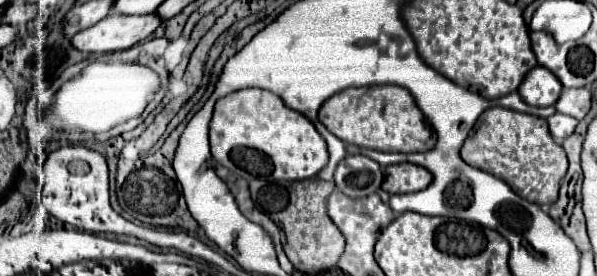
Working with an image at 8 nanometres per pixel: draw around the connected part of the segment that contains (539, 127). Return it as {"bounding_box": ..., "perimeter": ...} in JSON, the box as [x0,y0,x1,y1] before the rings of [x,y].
{"bounding_box":[460,107,568,205],"perimeter":[[[490,107],[480,115],[474,131],[464,141],[460,155],[472,167],[504,179],[516,195],[536,205],[552,205],[558,199],[560,179],[568,169],[566,153],[552,139],[546,119],[504,107]]]}

